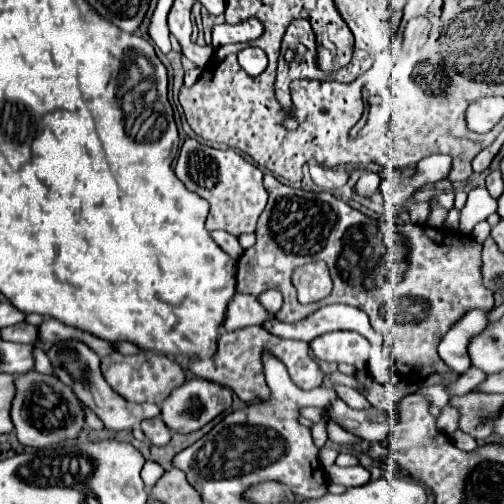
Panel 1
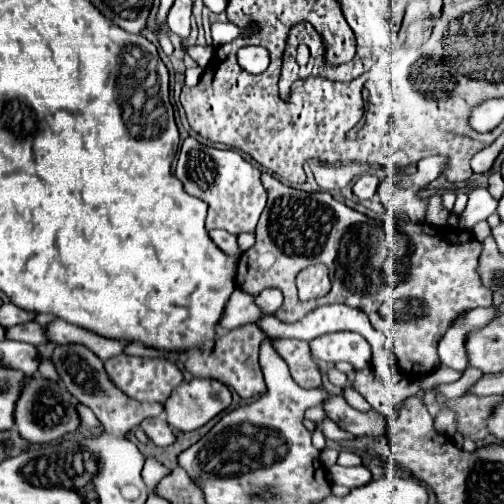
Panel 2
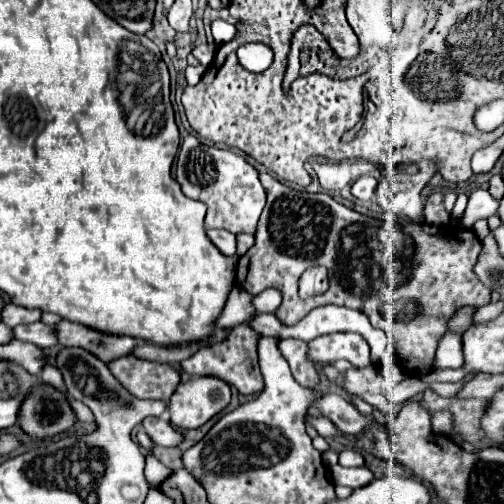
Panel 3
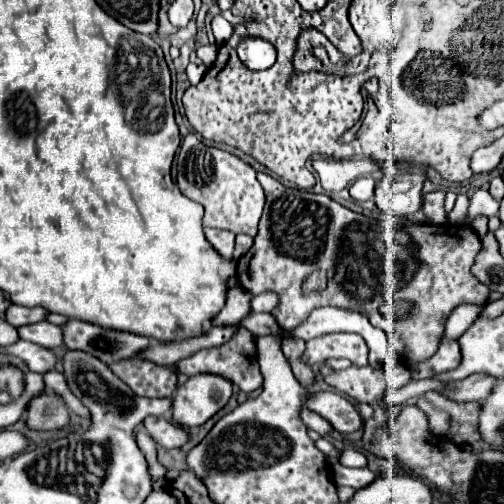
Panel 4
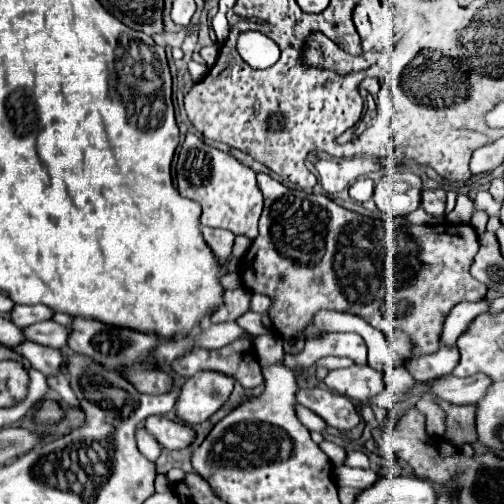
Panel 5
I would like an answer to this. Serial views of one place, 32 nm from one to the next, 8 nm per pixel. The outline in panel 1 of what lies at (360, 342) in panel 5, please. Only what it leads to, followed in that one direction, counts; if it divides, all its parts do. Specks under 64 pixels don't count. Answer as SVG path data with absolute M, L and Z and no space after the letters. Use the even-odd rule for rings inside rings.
M348 330L330 332L330 334L314 338L310 342L310 348L314 356L324 362L336 362L336 364L346 362L358 370L366 368L368 364L370 344L358 332L348 332Z

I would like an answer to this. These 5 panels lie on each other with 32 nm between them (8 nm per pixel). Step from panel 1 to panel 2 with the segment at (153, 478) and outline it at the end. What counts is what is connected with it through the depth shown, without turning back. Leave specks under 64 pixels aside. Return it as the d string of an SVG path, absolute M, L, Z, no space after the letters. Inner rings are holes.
M148 458L148 460L146 460L146 466L144 466L142 476L144 476L144 482L146 482L148 490L154 490L156 484L158 484L166 474L168 474L168 468L164 468L162 464L158 464L154 458Z

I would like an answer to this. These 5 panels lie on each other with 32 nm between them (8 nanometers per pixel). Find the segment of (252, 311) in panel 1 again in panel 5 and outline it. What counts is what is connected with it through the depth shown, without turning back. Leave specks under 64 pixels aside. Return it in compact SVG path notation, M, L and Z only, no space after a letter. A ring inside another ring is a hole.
M238 288L238 290L224 290L224 300L222 306L210 314L210 322L218 324L218 322L234 322L236 318L240 318L244 312L248 312L250 306L250 292L246 288Z

